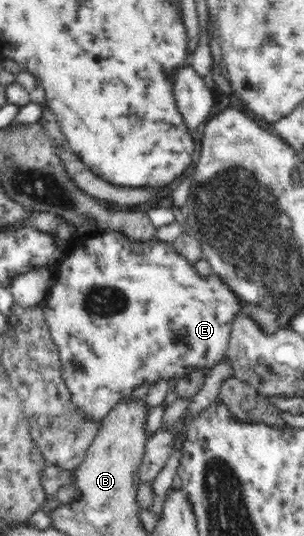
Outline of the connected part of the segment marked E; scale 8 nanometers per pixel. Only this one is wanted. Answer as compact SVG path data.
M105 231L103 234L92 235L89 237L77 237L69 246L70 252L65 252L63 257L59 260L59 269L57 269L55 284L50 289L48 296L45 301L43 301L44 309L43 315L45 316L45 321L49 326L50 336L54 341L54 344L57 346L59 359L60 359L60 374L63 376L66 388L69 390L71 394L72 404L76 407L76 410L86 417L87 421L101 421L112 409L116 406L116 403L119 400L129 398L131 392L139 387L142 383L147 383L149 386L151 384L156 383L159 379L165 379L169 381L172 377L183 378L186 373L189 373L191 370L195 368L199 368L199 370L205 370L205 373L209 371L213 366L216 366L224 359L224 353L227 349L229 343L229 334L232 326L232 319L237 315L241 314L241 303L235 292L231 290L229 285L225 284L225 281L221 281L221 277L217 277L215 273L208 278L202 279L198 273L193 268L193 264L187 261L186 257L179 255L170 242L161 241L159 239L153 239L153 241L147 241L147 243L139 243L138 241L131 241L127 239L121 232L118 231Z

